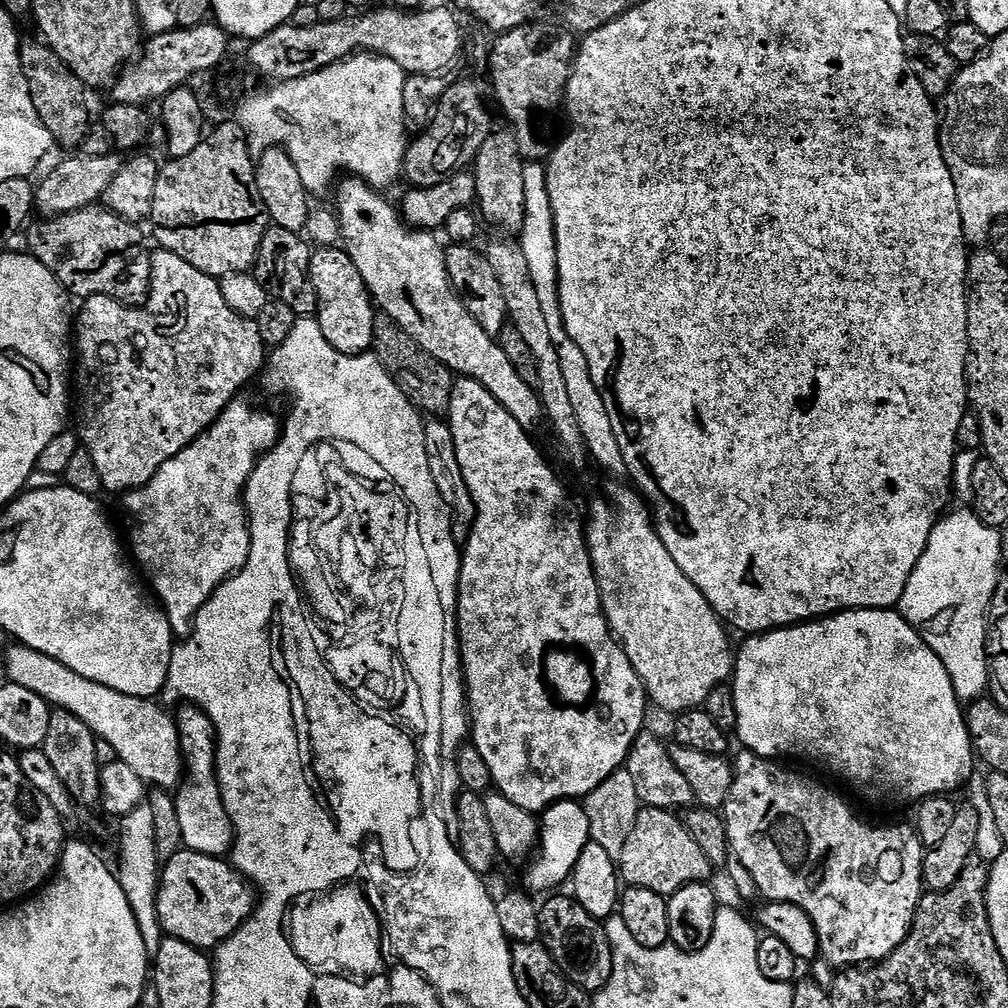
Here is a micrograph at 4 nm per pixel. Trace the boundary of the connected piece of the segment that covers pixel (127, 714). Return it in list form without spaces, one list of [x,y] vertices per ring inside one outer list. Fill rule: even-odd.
[[[21,643],[9,647],[3,660],[8,667],[7,679],[11,683],[26,686],[26,690],[34,690],[34,694],[42,697],[53,709],[63,710],[74,714],[76,718],[82,718],[82,722],[90,726],[90,730],[97,738],[110,742],[110,746],[114,746],[116,759],[130,766],[130,770],[134,770],[134,774],[138,774],[138,778],[142,778],[145,785],[172,790],[183,781],[184,755],[180,753],[180,735],[176,729],[175,719],[171,715],[167,716],[156,705],[155,699],[122,694],[118,690],[110,690],[110,686],[90,682],[90,678],[82,678],[82,674],[74,674],[74,670],[62,666],[62,662]]]

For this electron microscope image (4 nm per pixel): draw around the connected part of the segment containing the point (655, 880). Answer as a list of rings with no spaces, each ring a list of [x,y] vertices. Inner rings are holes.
[[[644,806],[634,822],[634,830],[630,830],[626,850],[620,855],[618,871],[627,887],[654,890],[654,894],[667,898],[682,890],[682,886],[707,881],[714,869],[706,862],[706,854],[702,854],[698,842],[690,838],[690,830],[686,830],[679,815],[667,808]]]

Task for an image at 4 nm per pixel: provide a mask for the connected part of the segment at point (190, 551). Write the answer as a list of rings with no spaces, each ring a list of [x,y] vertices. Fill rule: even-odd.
[[[237,398],[230,401],[208,431],[186,446],[186,450],[167,460],[146,486],[123,493],[124,512],[128,515],[126,544],[131,559],[137,569],[144,571],[143,579],[168,615],[177,637],[183,638],[192,632],[192,621],[198,610],[206,606],[217,586],[236,575],[248,560],[252,535],[248,529],[248,513],[244,511],[244,487],[260,457],[276,445],[281,431],[279,419],[276,421],[268,412],[252,412],[244,398]]]

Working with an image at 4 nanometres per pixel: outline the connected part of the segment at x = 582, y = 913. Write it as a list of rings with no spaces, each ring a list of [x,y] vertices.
[[[560,894],[549,895],[545,899],[549,900],[545,904],[539,905],[540,940],[544,949],[554,958],[554,962],[564,971],[566,978],[570,978],[570,982],[574,982],[589,994],[598,993],[604,989],[606,982],[610,982],[610,974],[612,973],[612,947],[608,941],[607,927],[590,914],[586,914],[586,910],[582,910],[580,903],[572,899],[571,895],[556,895]]]

